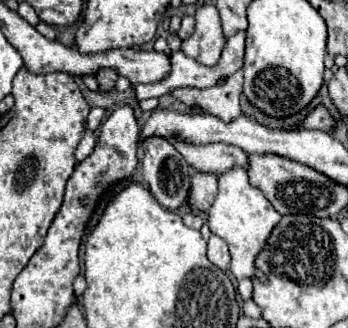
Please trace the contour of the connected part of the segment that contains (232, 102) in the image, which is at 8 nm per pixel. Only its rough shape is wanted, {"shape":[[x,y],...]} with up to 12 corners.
{"shape":[[242,70],[212,88],[168,92],[186,106],[232,122],[242,114]]}

